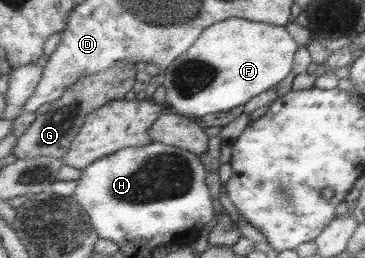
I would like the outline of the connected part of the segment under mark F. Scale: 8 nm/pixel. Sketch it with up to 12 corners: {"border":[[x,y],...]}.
{"border":[[226,18],[161,73],[164,106],[198,119],[292,71],[283,26]]}

